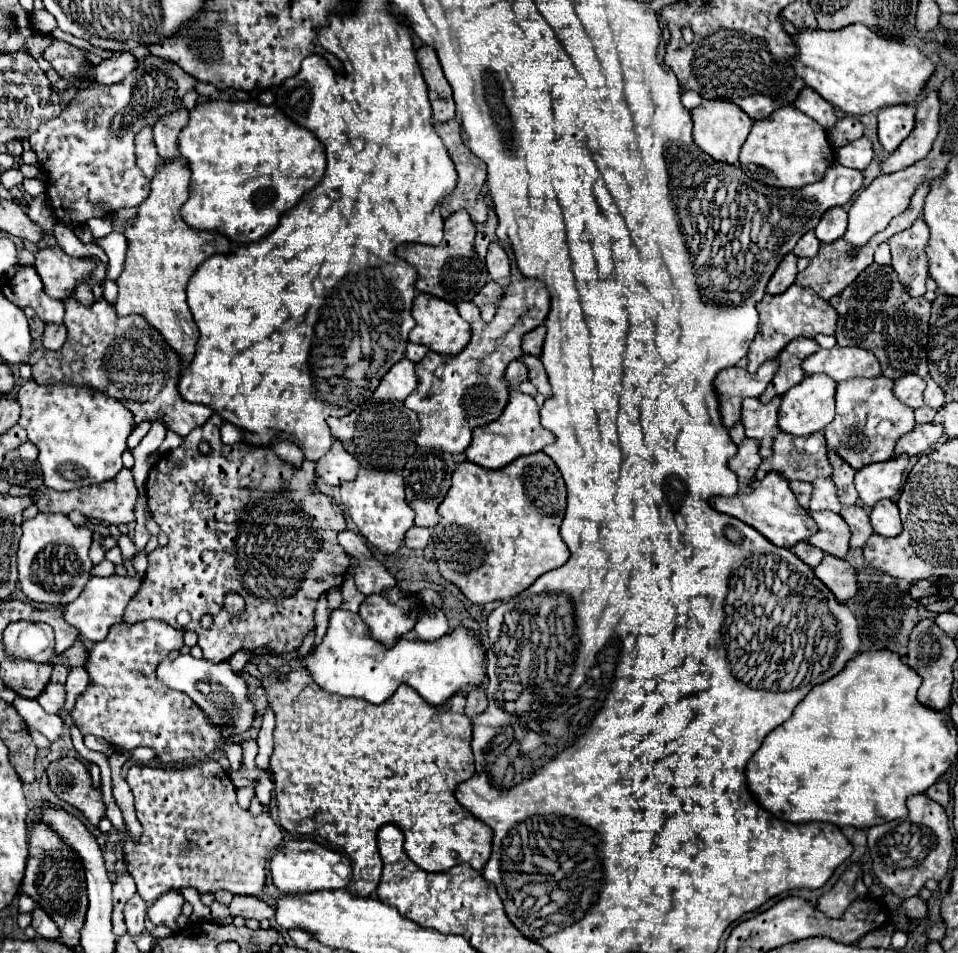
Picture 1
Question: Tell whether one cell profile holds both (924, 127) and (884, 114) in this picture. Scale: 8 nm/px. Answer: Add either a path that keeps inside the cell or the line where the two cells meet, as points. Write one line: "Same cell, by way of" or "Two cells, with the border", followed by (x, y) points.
Two cells, with the border (887, 155), (891, 155), (903, 143), (903, 140), (906, 140), (907, 136), (910, 136), (910, 133), (913, 131), (915, 125), (916, 107)

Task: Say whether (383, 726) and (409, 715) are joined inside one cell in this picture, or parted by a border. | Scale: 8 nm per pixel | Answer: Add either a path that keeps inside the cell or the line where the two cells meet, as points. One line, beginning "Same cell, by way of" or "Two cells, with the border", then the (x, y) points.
Same cell, by way of (403, 720)

